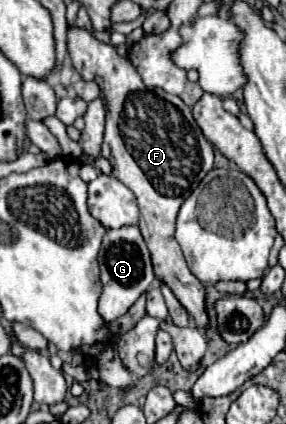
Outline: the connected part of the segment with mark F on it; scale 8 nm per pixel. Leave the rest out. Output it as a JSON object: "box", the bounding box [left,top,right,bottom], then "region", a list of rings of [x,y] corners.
{"box":[68,26,214,330],"region":[[[76,26],[68,28],[68,54],[84,80],[96,80],[100,84],[102,100],[106,104],[101,156],[110,162],[111,175],[128,186],[138,200],[140,232],[150,250],[154,274],[174,292],[178,302],[194,318],[196,326],[206,330],[206,288],[186,266],[184,254],[174,240],[174,222],[182,202],[212,170],[214,148],[194,122],[190,106],[164,90],[148,90],[130,60],[120,56],[114,46],[96,40],[90,30],[80,30]]]}

